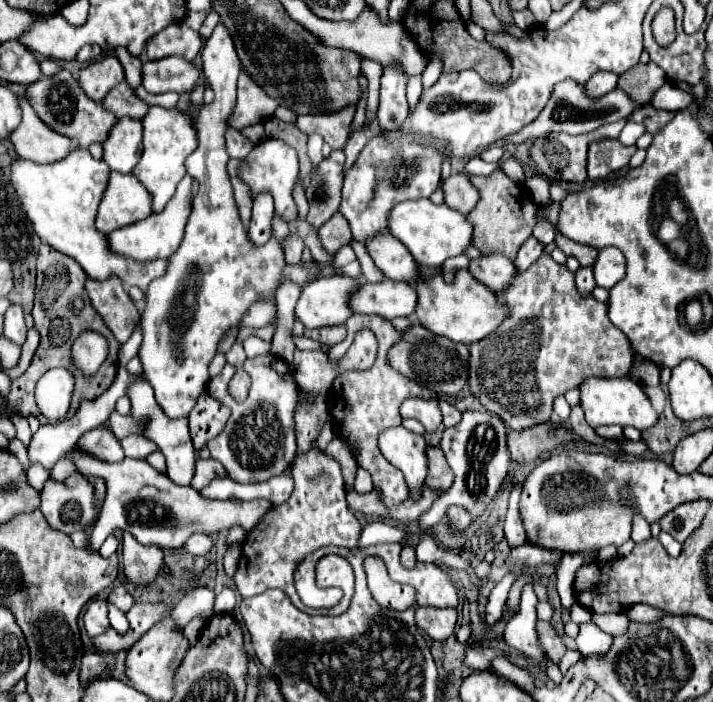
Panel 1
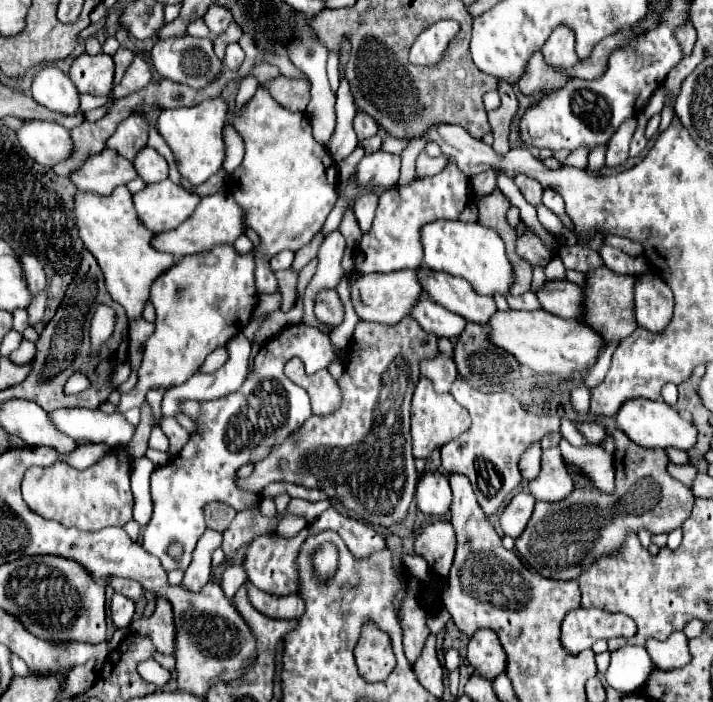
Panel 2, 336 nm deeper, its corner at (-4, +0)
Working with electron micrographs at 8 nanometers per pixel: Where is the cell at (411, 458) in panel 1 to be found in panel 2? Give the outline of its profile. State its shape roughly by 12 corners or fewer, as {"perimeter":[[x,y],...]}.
{"perimeter":[[440,471],[418,479],[416,503],[422,513],[450,509],[450,485]]}

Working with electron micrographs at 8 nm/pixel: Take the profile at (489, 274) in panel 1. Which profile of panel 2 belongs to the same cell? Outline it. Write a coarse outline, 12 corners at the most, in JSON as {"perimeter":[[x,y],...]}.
{"perimeter":[[546,279],[540,307],[562,319],[582,317],[582,289]]}

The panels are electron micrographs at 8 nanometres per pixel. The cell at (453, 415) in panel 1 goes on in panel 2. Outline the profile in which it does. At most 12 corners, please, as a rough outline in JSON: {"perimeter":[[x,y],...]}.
{"perimeter":[[442,355],[422,363],[434,391],[450,393],[458,377],[454,361]]}

